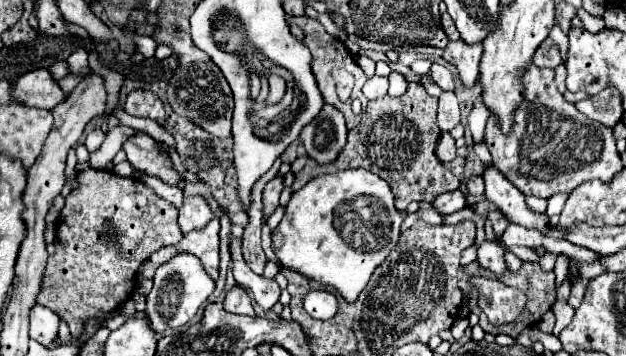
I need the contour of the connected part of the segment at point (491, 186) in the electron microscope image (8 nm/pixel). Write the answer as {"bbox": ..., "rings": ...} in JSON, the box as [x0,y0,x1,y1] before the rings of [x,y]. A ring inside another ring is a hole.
{"bbox":[481,166,551,234],"rings":[[[483,166],[481,176],[485,180],[487,200],[497,204],[511,222],[521,224],[529,230],[539,230],[543,234],[551,228],[549,218],[545,214],[531,212],[523,202],[523,194],[513,184],[509,184],[509,180],[499,170],[495,170],[495,166]]]}

